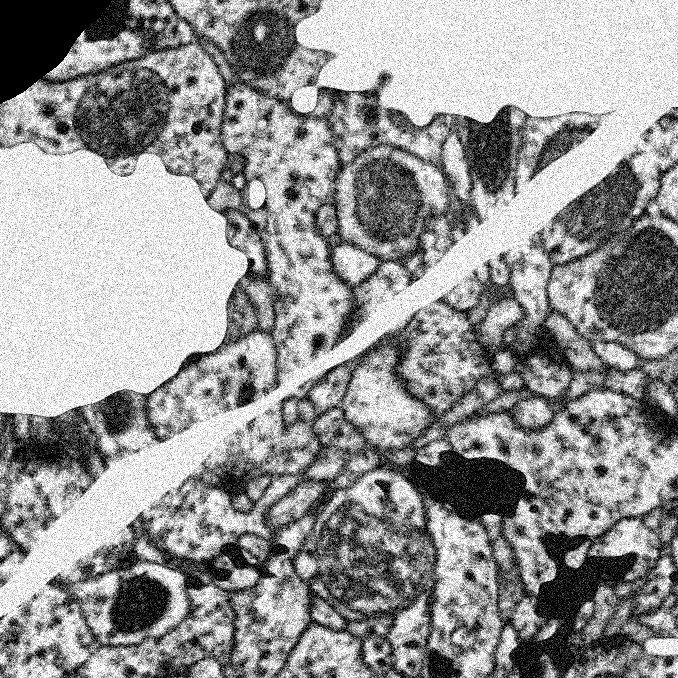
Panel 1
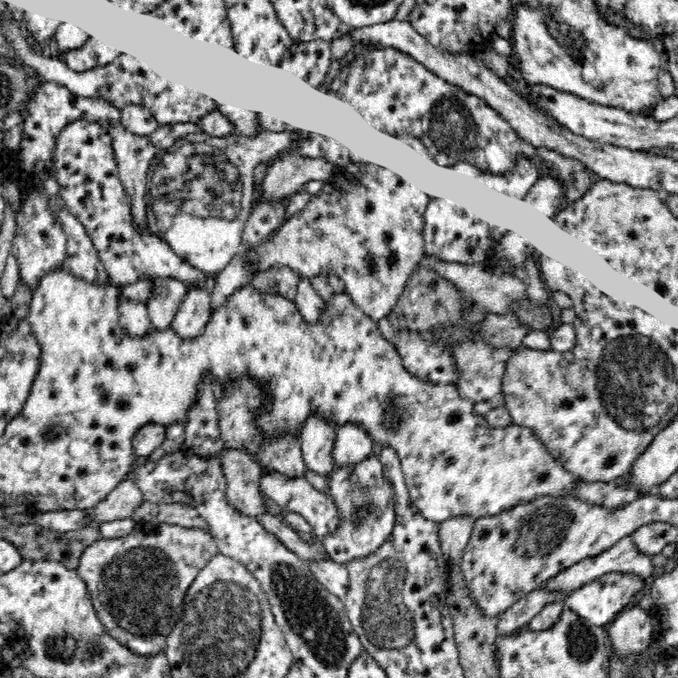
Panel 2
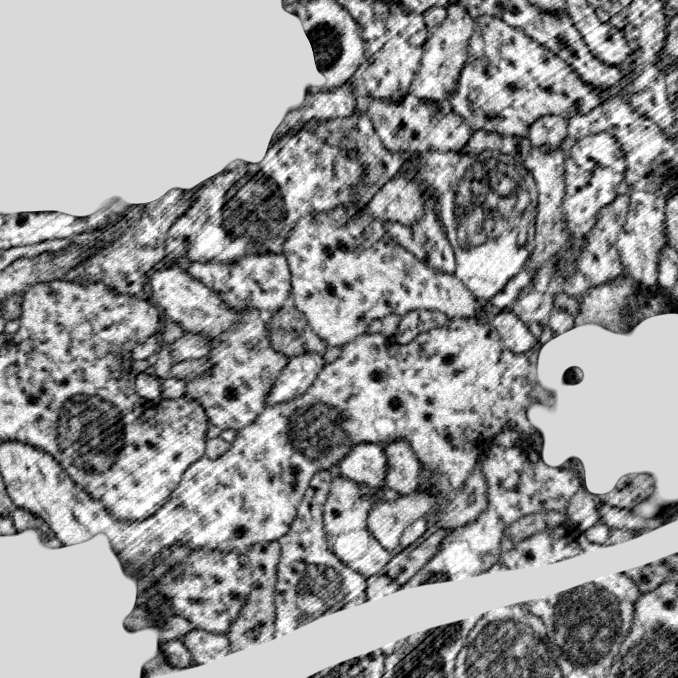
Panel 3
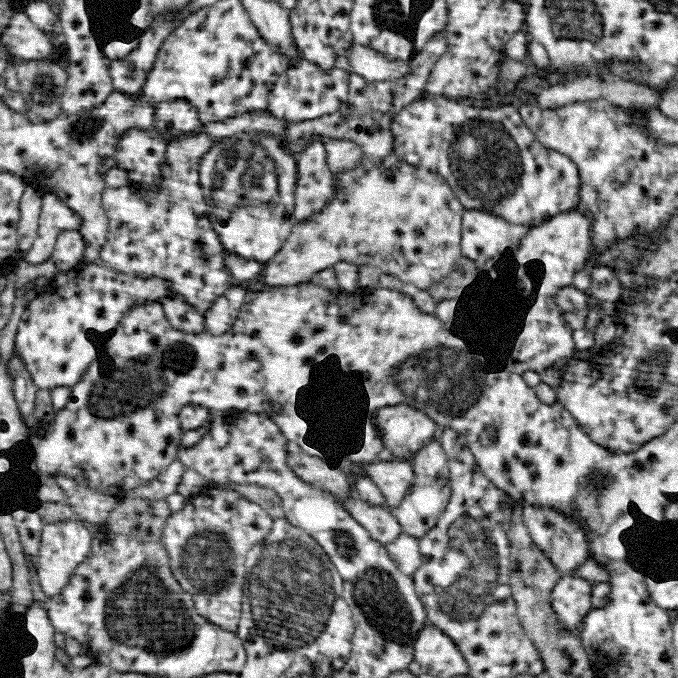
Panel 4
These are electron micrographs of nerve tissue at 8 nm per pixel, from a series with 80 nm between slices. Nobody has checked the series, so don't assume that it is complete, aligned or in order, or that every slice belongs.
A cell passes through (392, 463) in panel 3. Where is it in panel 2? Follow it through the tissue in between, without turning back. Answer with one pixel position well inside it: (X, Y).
(317, 440)

